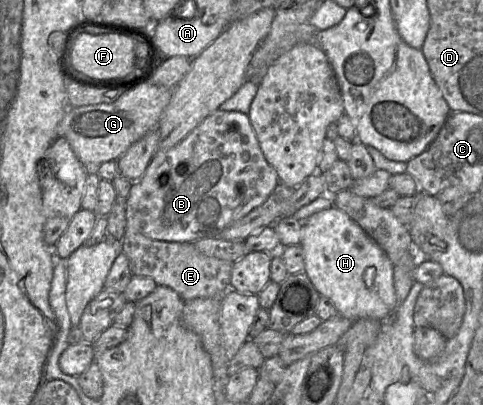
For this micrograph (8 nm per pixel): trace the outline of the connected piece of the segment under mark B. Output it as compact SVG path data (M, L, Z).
M217 109L201 122L180 143L166 152L157 152L150 162L145 174L132 184L126 201L126 232L139 233L148 238L164 242L193 243L206 237L218 237L219 233L233 223L248 215L252 210L262 205L279 184L275 169L266 160L256 133L247 114L236 111Z

